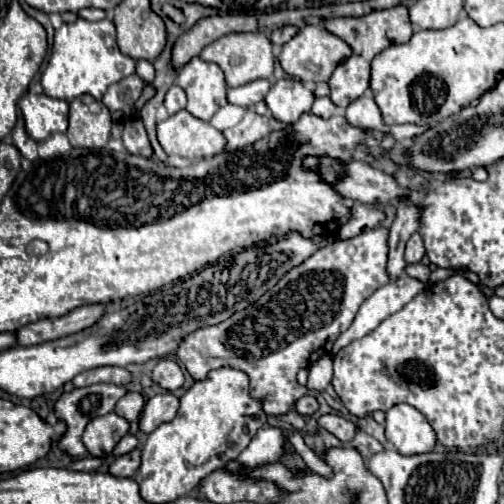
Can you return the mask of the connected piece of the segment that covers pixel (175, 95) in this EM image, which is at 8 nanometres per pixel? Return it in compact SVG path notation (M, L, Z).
M173 84L173 86L167 90L167 94L165 94L165 108L167 108L167 112L169 112L169 114L175 114L175 112L183 110L185 104L187 104L185 92L183 92L177 84Z

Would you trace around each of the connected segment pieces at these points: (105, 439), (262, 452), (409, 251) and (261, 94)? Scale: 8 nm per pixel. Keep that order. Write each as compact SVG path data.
M109 412L105 416L93 418L85 432L83 432L83 444L89 450L91 456L109 456L117 442L127 434L129 422L115 412Z
M261 428L249 446L239 454L237 462L241 462L245 468L255 468L267 462L277 462L283 452L285 432L281 428Z
M415 232L409 242L407 242L407 248L405 248L405 260L409 264L415 264L415 262L421 262L421 258L425 256L425 248L423 248L423 240L419 236L419 232Z
M253 80L249 84L243 84L243 86L237 86L237 88L229 88L227 100L231 104L235 104L235 106L251 108L251 106L255 106L257 102L261 102L265 98L269 88L271 88L269 80Z

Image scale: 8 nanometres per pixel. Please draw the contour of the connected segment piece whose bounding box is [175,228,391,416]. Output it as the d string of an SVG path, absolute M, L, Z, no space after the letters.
M375 228L369 232L363 232L361 236L353 236L349 240L333 240L319 252L315 252L309 260L305 260L301 266L289 270L277 286L273 286L269 292L265 292L255 304L247 306L245 310L235 312L231 318L209 326L199 328L197 332L189 334L187 340L181 342L177 348L177 358L185 364L189 374L195 380L203 380L215 362L219 366L231 366L237 370L243 370L251 378L251 394L261 400L263 410L269 416L285 414L293 410L295 402L307 394L307 388L297 384L295 376L301 368L309 368L315 360L319 360L325 354L331 354L333 342L339 338L343 330L347 330L357 314L357 308L381 286L389 284L389 272L387 272L387 228Z

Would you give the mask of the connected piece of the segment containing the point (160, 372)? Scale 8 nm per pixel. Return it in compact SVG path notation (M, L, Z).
M159 360L151 372L155 384L165 390L177 390L183 386L183 372L175 360Z

